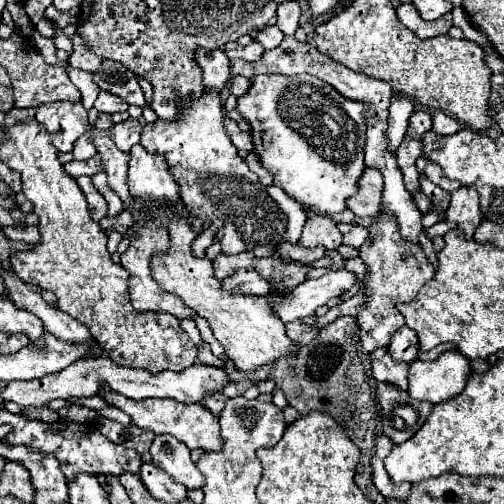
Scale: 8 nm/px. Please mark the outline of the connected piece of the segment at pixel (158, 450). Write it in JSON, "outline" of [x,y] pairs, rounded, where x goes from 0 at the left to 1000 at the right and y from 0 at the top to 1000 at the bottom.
{"outline":[[[312,863],[300,879],[296,899],[304,903],[304,923],[331,935],[371,970],[399,970],[407,950],[379,915],[375,891],[339,863]]]}

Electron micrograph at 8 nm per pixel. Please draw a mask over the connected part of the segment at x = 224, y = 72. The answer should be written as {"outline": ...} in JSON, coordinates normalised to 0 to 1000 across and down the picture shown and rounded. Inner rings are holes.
{"outline":[[[395,97],[387,101],[387,121],[403,141],[403,169],[438,181],[458,157],[454,117],[438,97]]]}

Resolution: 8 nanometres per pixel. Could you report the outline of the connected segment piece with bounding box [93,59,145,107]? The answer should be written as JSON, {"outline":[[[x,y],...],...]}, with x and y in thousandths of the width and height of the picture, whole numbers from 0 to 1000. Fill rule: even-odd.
{"outline":[[[204,117],[196,141],[185,145],[185,161],[196,169],[196,177],[240,192],[256,208],[288,208],[288,192],[272,165],[272,153],[232,121]]]}

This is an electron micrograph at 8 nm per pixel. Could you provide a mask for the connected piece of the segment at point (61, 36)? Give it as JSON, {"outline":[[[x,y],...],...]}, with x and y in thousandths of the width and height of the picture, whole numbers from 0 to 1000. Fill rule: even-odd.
{"outline":[[[105,46],[109,50],[109,73],[105,75],[107,87],[113,97],[123,97],[133,101],[137,109],[141,109],[141,101],[145,101],[145,89],[137,75],[123,63],[123,60],[113,52],[111,46]]]}

